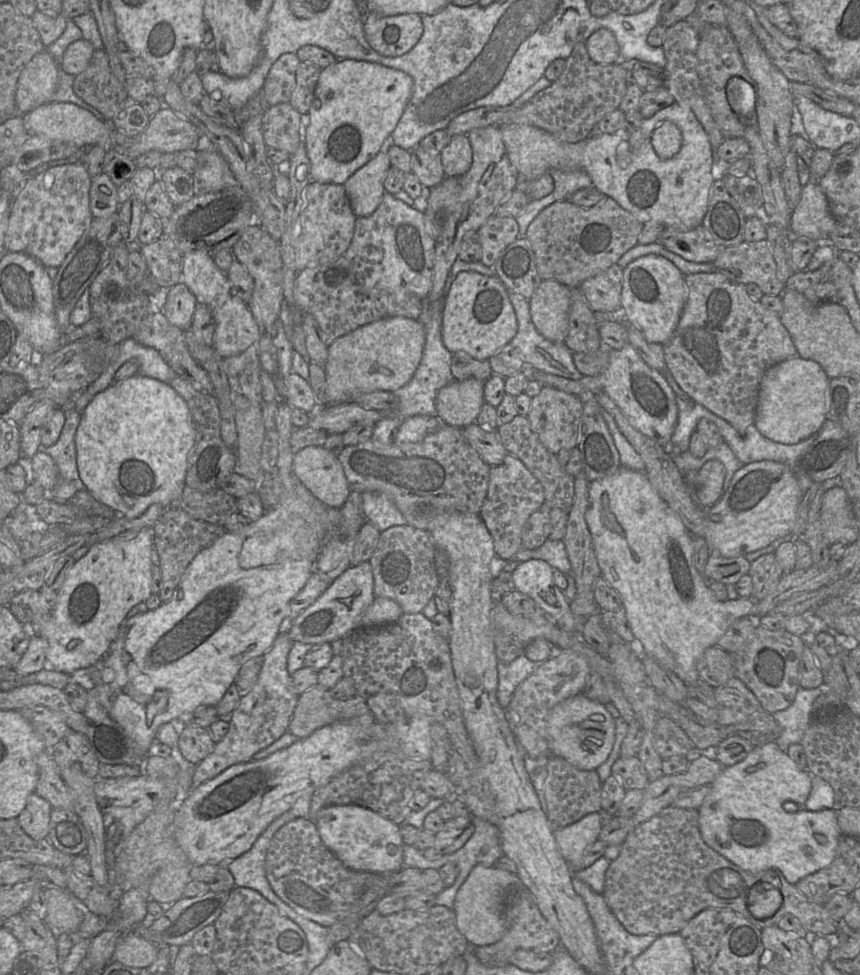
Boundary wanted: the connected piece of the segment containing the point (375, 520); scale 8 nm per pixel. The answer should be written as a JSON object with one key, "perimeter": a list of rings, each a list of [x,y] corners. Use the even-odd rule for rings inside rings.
{"perimeter":[[[376,492],[362,493],[363,511],[380,532],[392,527],[407,524],[397,506],[384,494]]]}

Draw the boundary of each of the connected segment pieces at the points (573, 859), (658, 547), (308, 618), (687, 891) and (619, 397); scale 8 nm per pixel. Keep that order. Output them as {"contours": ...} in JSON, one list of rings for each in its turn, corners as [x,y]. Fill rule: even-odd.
{"contours":[[[[591,812],[568,826],[554,829],[559,850],[572,868],[581,860],[585,850],[598,839],[601,827],[599,813]]],[[[621,467],[609,477],[591,481],[585,520],[601,575],[620,595],[643,654],[654,659],[662,668],[674,672],[686,686],[700,679],[697,671],[700,657],[708,647],[717,645],[732,623],[741,618],[759,619],[756,616],[758,601],[743,597],[725,601],[715,598],[709,581],[694,566],[692,534],[679,515],[657,494],[645,472]]],[[[365,561],[357,566],[351,566],[338,576],[313,604],[291,622],[287,633],[294,642],[299,641],[311,645],[332,643],[359,627],[361,616],[374,599],[374,580],[370,562]]],[[[668,806],[630,832],[621,845],[618,857],[610,863],[606,871],[602,894],[620,923],[634,935],[662,936],[679,933],[695,915],[707,908],[731,909],[761,929],[777,925],[785,914],[792,914],[799,919],[807,931],[815,934],[831,935],[838,931],[838,922],[830,916],[825,906],[810,901],[795,885],[789,883],[780,871],[770,869],[757,874],[749,873],[708,846],[701,836],[699,811],[695,808]],[[762,882],[778,888],[783,896],[783,903],[779,910],[766,919],[754,917],[748,908],[748,895],[751,888]]],[[[630,343],[620,350],[611,350],[608,366],[597,376],[583,376],[579,380],[571,380],[537,371],[532,367],[529,367],[528,370],[525,368],[525,375],[527,379],[534,379],[543,387],[555,388],[569,394],[580,395],[591,392],[596,395],[605,392],[636,430],[661,446],[670,443],[678,416],[675,393],[664,375],[650,368]]]]}

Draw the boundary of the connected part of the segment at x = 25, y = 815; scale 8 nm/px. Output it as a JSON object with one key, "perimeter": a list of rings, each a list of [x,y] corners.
{"perimeter":[[[30,794],[25,808],[17,817],[23,831],[34,840],[42,840],[49,833],[52,806],[36,794]]]}

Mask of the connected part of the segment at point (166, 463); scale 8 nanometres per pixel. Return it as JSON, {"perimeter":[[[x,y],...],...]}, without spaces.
{"perimeter":[[[139,373],[124,380],[113,382],[104,391],[98,393],[81,413],[81,419],[75,435],[77,468],[79,476],[86,488],[94,498],[116,511],[118,516],[129,519],[137,518],[152,504],[160,504],[164,508],[177,506],[185,485],[185,477],[188,468],[188,459],[199,437],[194,426],[192,413],[187,402],[169,384],[147,377]]]}

